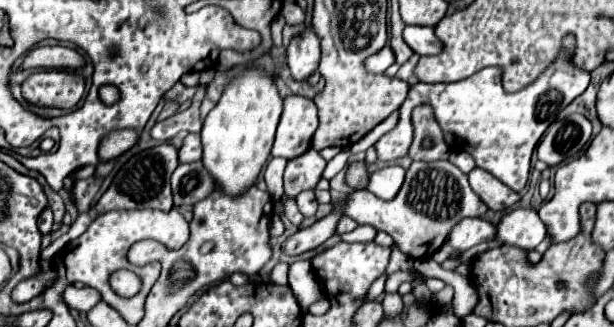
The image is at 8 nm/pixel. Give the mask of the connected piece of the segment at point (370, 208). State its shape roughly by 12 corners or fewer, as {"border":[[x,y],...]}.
{"border":[[413,161],[391,201],[355,191],[341,209],[433,255],[487,205],[453,163]]}

